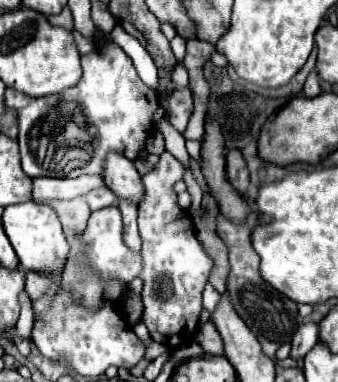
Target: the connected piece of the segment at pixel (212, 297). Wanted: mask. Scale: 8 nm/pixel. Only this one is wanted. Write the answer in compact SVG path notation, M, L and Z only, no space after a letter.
M207 283L202 293L203 307L212 314L212 312L218 308L220 300L222 300L222 294L220 294L220 292L216 292L216 290L210 286L210 283Z

